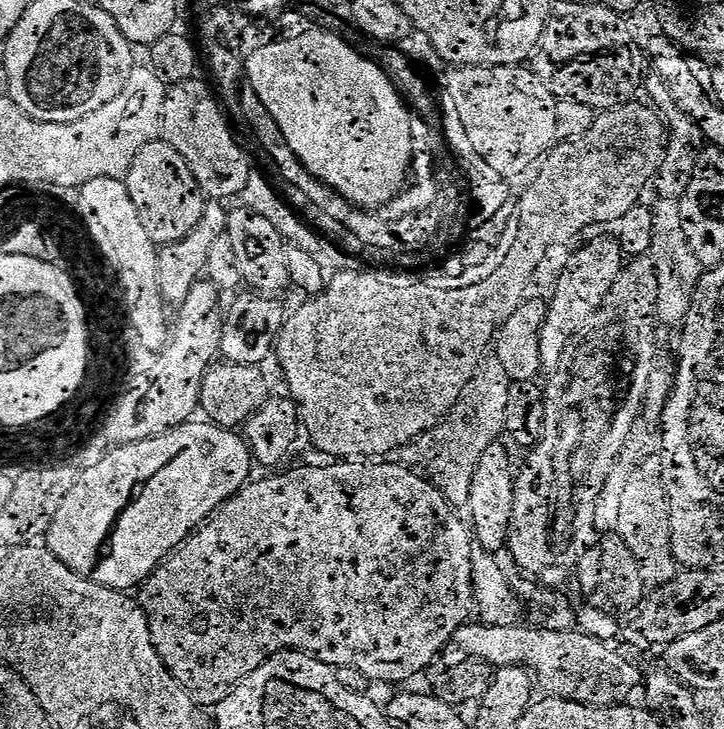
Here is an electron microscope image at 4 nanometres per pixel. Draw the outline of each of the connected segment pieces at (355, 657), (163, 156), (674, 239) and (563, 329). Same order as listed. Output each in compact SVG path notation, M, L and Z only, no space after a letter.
M324 462L321 468L292 468L289 472L284 472L281 476L272 476L269 480L257 479L255 482L245 484L244 489L236 496L231 496L218 511L212 515L211 520L204 525L203 528L192 533L188 537L186 543L176 549L155 572L149 580L145 580L138 592L140 605L144 607L144 613L148 619L150 626L150 634L154 646L158 650L158 654L162 658L162 662L170 670L170 674L177 682L182 685L187 692L191 692L196 699L197 704L201 706L215 706L228 697L230 689L240 680L246 679L254 670L258 670L258 666L262 666L270 657L279 652L306 652L318 657L323 664L328 664L331 668L337 670L345 670L344 668L357 668L364 676L369 676L372 680L381 680L384 684L400 684L403 680L408 680L411 676L423 673L425 670L437 663L439 654L443 648L447 649L452 643L452 635L459 630L463 624L469 623L470 614L474 612L474 601L472 592L471 578L471 562L470 562L470 546L474 539L473 533L470 531L469 525L459 520L457 509L449 504L448 500L440 493L439 490L432 485L432 481L425 478L419 471L413 470L411 467L400 464L384 464L388 462Z
M157 138L148 144L134 158L126 177L130 190L130 198L134 206L138 206L138 214L142 218L142 226L146 226L146 234L158 246L178 243L186 239L199 224L206 205L206 197L196 185L190 166L163 139Z
M674 200L655 201L652 208L654 230L652 231L651 259L656 261L658 274L658 320L661 325L683 325L690 310L692 293L696 291L696 283L702 275L702 265L694 258L694 250L690 250L686 234L682 230L682 214L680 206Z
M619 239L592 240L584 244L564 264L560 277L556 280L556 289L552 292L552 300L547 301L548 313L546 322L542 322L540 335L540 363L551 370L558 366L566 346L574 338L577 330L594 315L606 302L606 294L610 294L610 286L618 278L626 263L626 254L620 249Z

